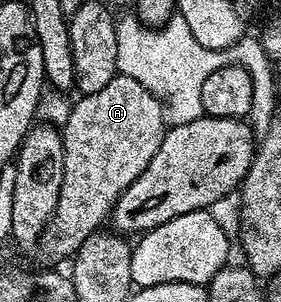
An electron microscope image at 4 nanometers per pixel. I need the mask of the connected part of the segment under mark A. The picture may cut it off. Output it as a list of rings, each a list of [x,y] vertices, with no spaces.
[[[118,73],[106,89],[80,95],[71,104],[69,119],[62,126],[62,193],[52,220],[38,240],[38,247],[52,259],[74,256],[82,243],[111,216],[122,192],[139,177],[146,165],[150,165],[150,157],[158,153],[165,130],[164,104],[150,93],[150,89],[134,81],[134,77]]]

